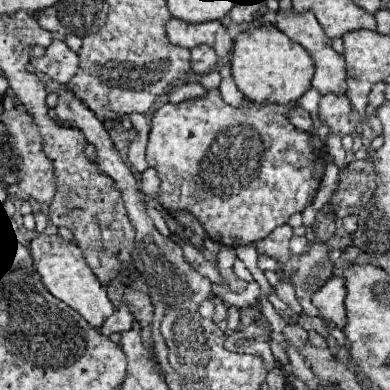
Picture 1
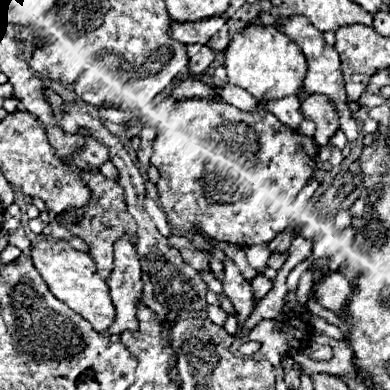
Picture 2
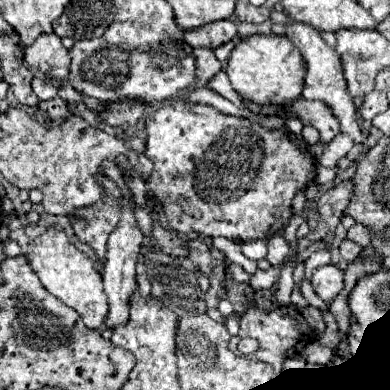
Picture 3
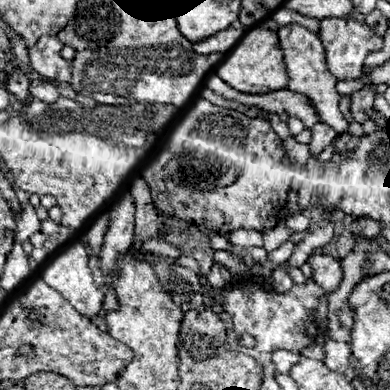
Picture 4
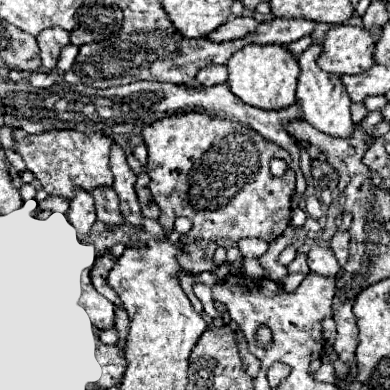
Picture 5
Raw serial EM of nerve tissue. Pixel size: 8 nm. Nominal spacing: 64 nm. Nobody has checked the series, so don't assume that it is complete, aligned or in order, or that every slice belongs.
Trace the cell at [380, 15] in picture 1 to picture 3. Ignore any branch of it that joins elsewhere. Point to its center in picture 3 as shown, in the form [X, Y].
[388, 29]

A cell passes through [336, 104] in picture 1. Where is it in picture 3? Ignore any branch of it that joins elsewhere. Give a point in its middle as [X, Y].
[311, 113]

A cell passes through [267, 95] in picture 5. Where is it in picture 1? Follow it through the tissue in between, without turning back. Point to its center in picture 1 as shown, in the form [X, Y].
[271, 68]

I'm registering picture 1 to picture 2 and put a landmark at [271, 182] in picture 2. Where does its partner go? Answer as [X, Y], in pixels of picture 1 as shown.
[278, 183]

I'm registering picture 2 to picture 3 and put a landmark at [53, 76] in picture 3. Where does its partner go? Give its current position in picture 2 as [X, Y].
[58, 80]

